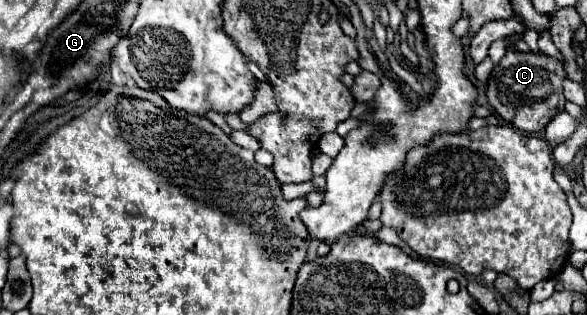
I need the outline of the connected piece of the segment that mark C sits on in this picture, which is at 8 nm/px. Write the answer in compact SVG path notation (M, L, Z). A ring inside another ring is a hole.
M521 34L505 38L507 54L501 58L501 62L493 68L489 76L487 100L497 112L497 116L501 116L505 122L513 124L521 132L535 134L543 130L559 110L563 110L565 106L563 82L567 80L567 74L557 58L515 50L511 44L521 38L523 38Z

